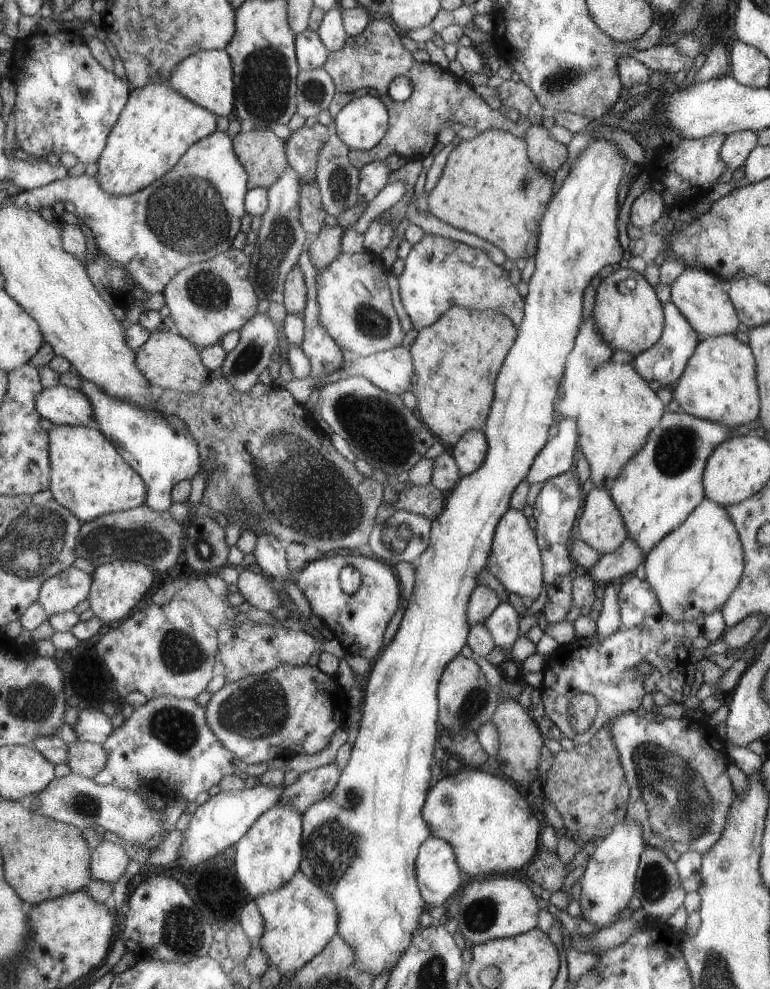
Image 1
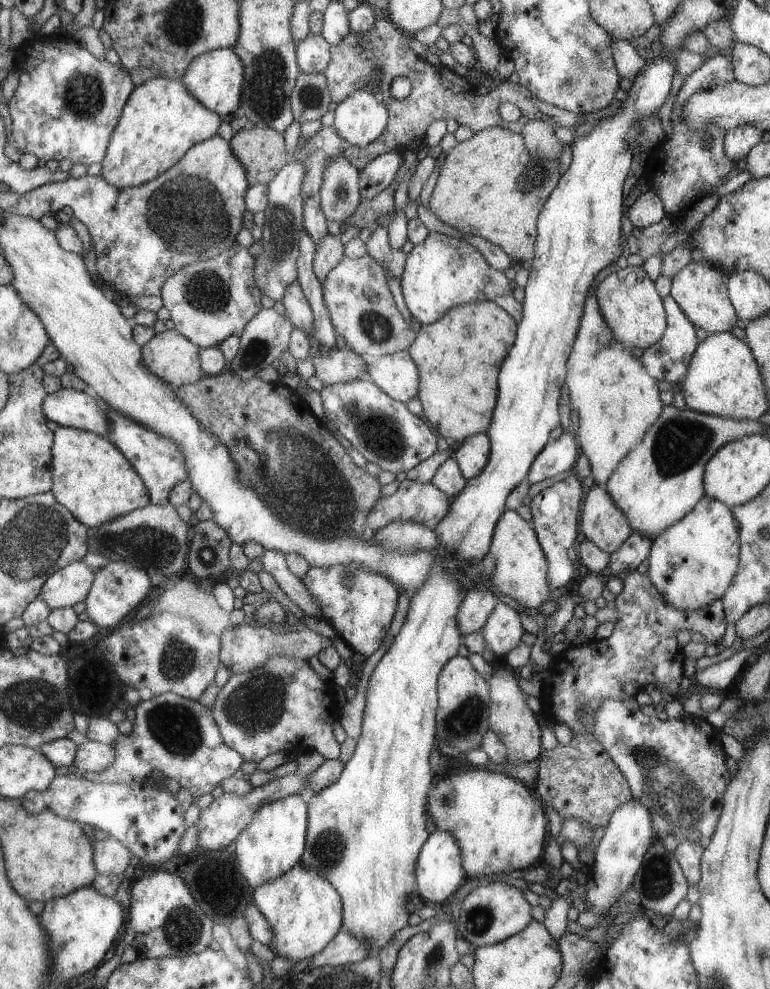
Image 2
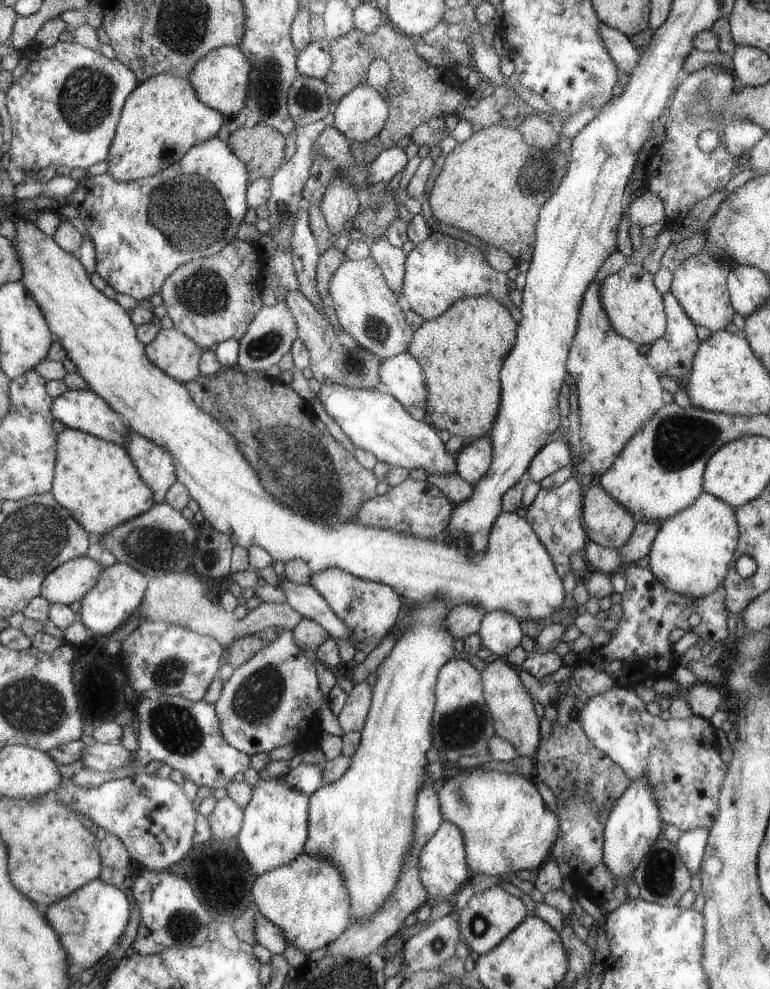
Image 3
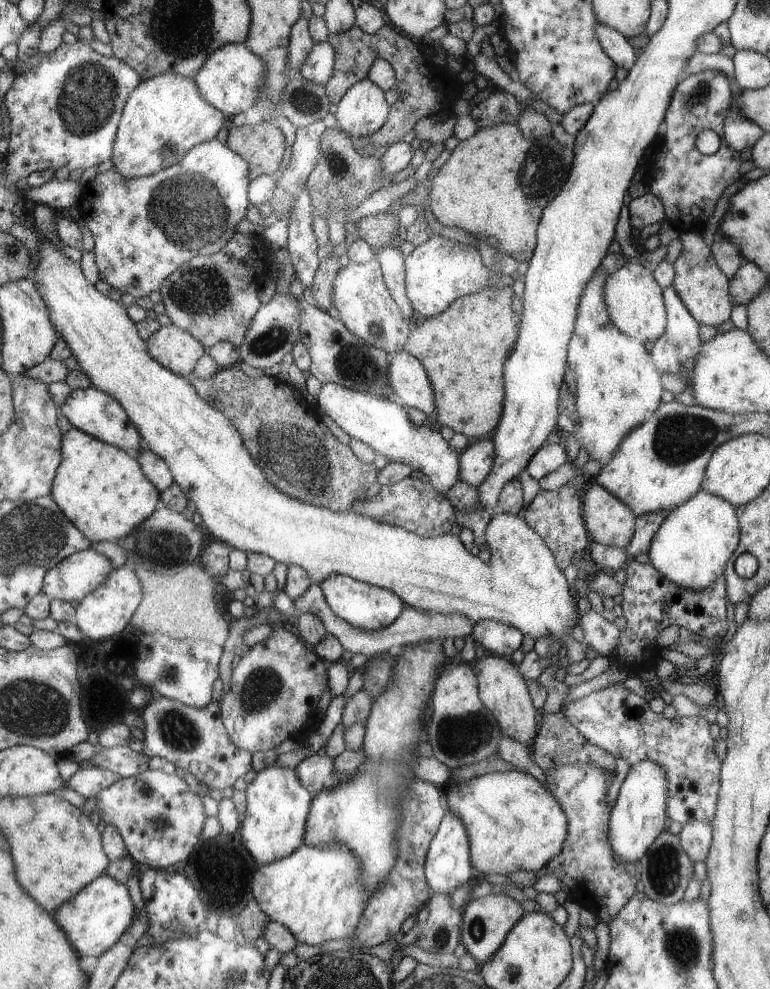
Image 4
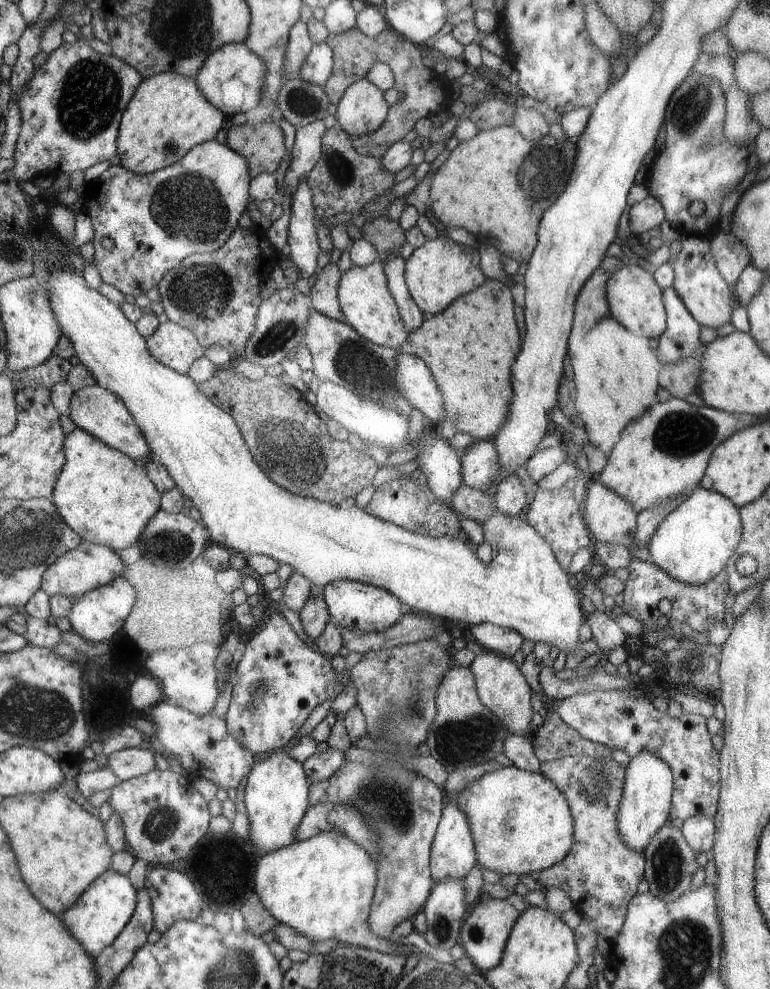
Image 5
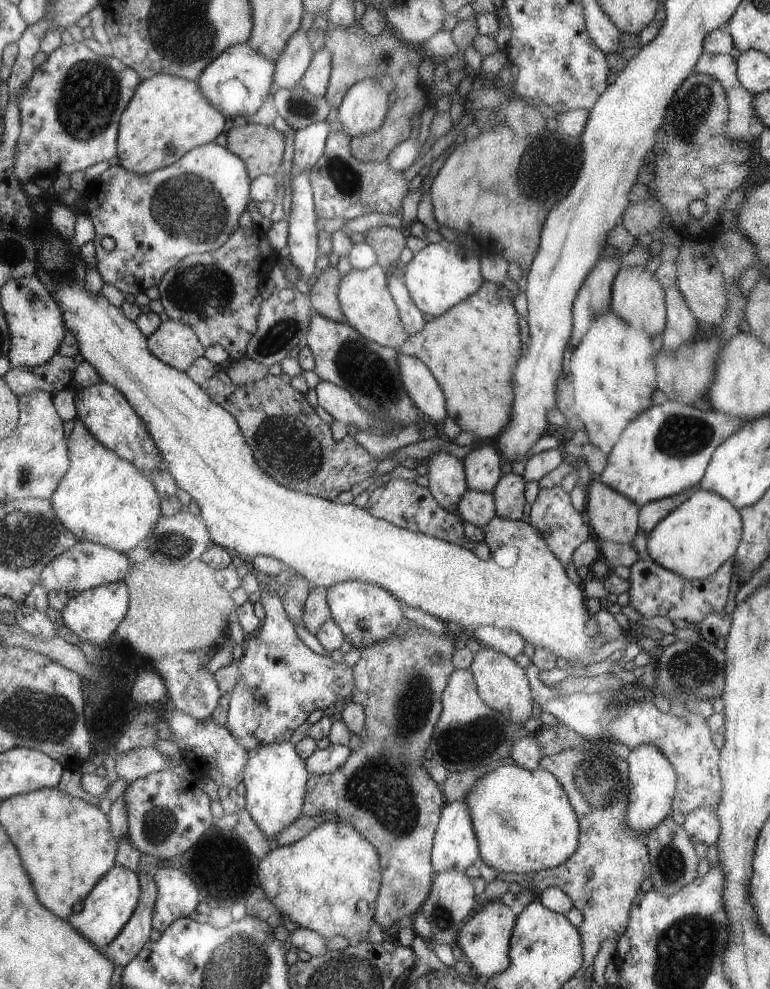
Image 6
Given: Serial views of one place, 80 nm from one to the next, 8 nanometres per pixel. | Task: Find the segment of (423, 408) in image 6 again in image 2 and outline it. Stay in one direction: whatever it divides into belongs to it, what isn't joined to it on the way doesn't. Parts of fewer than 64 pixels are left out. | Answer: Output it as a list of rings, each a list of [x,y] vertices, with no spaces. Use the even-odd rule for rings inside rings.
[[[408,349],[367,360],[367,376],[387,396],[406,403],[418,391],[418,370]]]

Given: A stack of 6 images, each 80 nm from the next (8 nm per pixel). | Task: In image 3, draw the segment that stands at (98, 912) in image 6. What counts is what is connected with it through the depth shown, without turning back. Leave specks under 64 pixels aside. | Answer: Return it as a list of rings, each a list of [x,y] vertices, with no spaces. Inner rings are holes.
[[[95,879],[44,911],[66,948],[70,964],[81,964],[86,969],[105,961],[110,950],[117,947],[129,924],[131,904],[122,888]]]

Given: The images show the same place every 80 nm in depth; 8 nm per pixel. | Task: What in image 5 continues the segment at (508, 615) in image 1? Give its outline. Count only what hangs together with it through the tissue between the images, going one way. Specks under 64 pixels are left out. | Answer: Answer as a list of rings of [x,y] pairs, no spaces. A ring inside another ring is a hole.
[[[479,623],[469,629],[483,650],[495,651],[501,656],[512,656],[519,651],[523,642],[522,636],[516,630],[491,623]]]

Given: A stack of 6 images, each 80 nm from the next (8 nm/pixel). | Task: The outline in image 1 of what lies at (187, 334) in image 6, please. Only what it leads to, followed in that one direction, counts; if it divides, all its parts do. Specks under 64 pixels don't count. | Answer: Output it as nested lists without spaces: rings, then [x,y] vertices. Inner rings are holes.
[[[171,330],[153,333],[151,338],[136,352],[139,370],[147,377],[153,388],[157,388],[159,391],[197,393],[204,385],[203,382],[207,380],[201,352],[197,352],[185,337],[173,333]]]

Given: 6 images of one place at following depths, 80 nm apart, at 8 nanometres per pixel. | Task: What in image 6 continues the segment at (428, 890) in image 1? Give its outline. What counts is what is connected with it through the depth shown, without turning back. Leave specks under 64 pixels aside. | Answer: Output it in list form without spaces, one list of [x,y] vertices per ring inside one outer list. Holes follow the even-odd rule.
[[[463,800],[447,803],[434,834],[434,847],[431,848],[434,871],[458,870],[477,862],[478,842],[475,842],[475,837],[470,811]]]

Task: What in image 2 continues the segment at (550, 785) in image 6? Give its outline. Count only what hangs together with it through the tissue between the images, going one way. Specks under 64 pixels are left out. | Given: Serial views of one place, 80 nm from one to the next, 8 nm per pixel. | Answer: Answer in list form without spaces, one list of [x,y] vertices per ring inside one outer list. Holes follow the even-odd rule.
[[[471,768],[471,770],[463,770],[459,774],[451,774],[450,776],[445,776],[445,778],[441,778],[435,784],[435,788],[431,789],[431,794],[427,797],[427,812],[434,823],[435,831],[445,831],[456,840],[458,847],[461,849],[462,867],[466,869],[469,878],[482,878],[485,874],[499,874],[499,872],[501,874],[513,874],[516,871],[535,865],[535,862],[541,856],[541,850],[545,848],[543,838],[545,838],[545,832],[547,832],[547,820],[545,820],[545,812],[543,812],[541,804],[537,802],[537,798],[533,798],[527,792],[527,788],[523,786],[522,781],[497,772],[490,772],[489,768],[486,770]]]

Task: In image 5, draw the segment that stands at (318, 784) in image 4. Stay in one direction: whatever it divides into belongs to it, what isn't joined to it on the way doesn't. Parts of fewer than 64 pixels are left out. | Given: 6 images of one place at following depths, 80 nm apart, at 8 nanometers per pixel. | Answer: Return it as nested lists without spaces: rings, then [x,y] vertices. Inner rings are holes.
[[[328,748],[325,752],[314,752],[302,762],[307,780],[312,783],[321,782],[338,771],[344,762],[344,752]]]

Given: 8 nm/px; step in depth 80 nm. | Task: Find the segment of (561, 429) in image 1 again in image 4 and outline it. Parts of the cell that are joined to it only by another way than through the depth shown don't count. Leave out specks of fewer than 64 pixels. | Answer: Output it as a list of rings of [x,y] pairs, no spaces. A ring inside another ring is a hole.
[[[564,442],[543,445],[527,463],[527,472],[531,478],[539,480],[549,472],[559,468],[564,462],[570,462]]]

